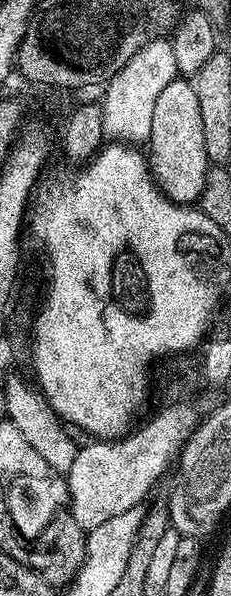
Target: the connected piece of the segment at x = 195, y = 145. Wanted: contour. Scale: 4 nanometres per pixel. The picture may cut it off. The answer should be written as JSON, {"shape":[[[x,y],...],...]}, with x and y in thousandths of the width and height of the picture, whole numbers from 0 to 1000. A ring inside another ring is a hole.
{"shape":[[[771,128],[753,136],[736,141],[719,141],[719,148],[701,148],[701,154],[684,161],[684,168],[667,174],[667,201],[649,208],[649,228],[641,230],[641,237],[632,240],[636,250],[658,250],[658,258],[649,257],[649,284],[680,299],[697,317],[714,326],[727,327],[732,332],[753,339],[771,339],[784,342],[831,342],[853,337],[866,331],[866,324],[874,322],[874,315],[883,314],[887,295],[900,292],[909,284],[909,273],[900,268],[900,257],[892,255],[892,242],[883,240],[883,230],[874,228],[874,188],[857,188],[857,161],[840,154],[840,148],[831,146],[831,138],[818,136],[810,129]]]}

